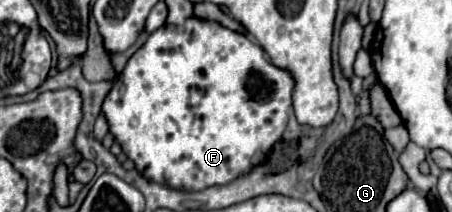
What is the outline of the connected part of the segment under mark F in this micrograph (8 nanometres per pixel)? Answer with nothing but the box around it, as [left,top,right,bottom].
[101,17,295,191]

